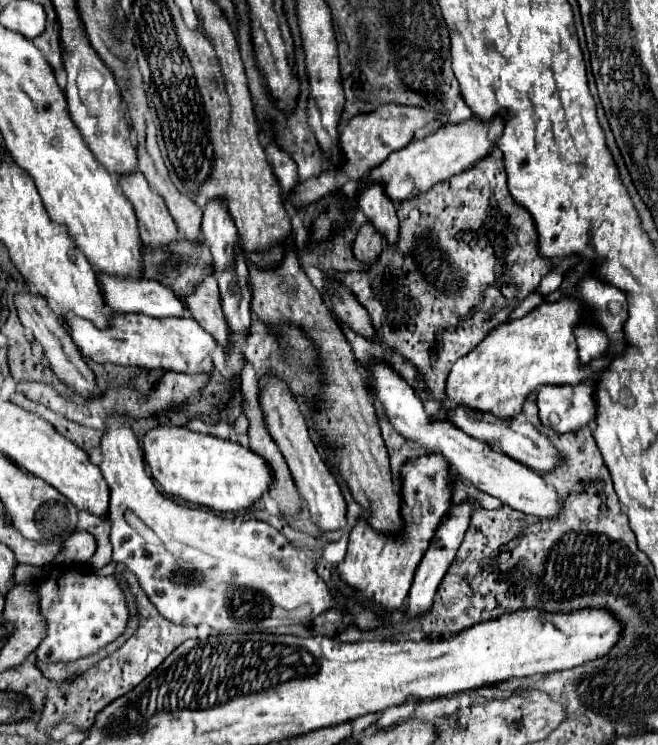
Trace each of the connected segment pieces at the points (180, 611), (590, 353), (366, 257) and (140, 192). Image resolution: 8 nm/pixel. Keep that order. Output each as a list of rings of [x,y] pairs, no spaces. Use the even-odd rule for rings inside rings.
[[[112,418],[106,422],[108,430],[102,436],[102,462],[100,470],[104,474],[106,484],[110,486],[110,542],[112,542],[112,562],[122,564],[130,572],[136,574],[140,588],[146,592],[150,602],[158,608],[158,612],[174,624],[180,626],[198,626],[202,622],[210,624],[214,630],[244,630],[256,632],[272,626],[286,624],[306,624],[314,616],[338,604],[336,598],[330,596],[326,584],[318,578],[318,574],[300,560],[298,550],[286,540],[276,528],[260,520],[226,520],[216,516],[212,510],[190,508],[184,504],[176,504],[174,500],[162,496],[150,474],[144,468],[138,440],[124,418]],[[126,512],[136,514],[154,534],[152,540],[146,540],[136,528],[132,528],[126,520]],[[308,606],[308,618],[304,616],[304,608]]]
[[[584,324],[576,330],[576,342],[578,342],[578,354],[580,354],[580,362],[588,362],[592,358],[598,358],[606,352],[608,348],[608,340],[604,336],[604,332],[600,328],[596,328],[594,324]]]
[[[364,222],[362,228],[358,230],[352,250],[354,256],[366,264],[370,264],[374,258],[378,258],[378,254],[384,248],[384,236],[376,230],[376,226],[372,226],[372,222]]]
[[[140,172],[120,180],[120,188],[134,206],[144,246],[154,250],[158,246],[170,246],[172,242],[178,242],[178,228],[166,208],[164,198],[160,198],[160,194],[148,186]]]

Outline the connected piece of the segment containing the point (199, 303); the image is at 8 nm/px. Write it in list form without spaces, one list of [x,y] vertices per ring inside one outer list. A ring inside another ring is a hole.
[[[208,276],[184,300],[188,302],[188,308],[194,316],[194,320],[204,330],[208,330],[208,334],[212,334],[214,340],[226,350],[226,346],[228,346],[228,326],[226,326],[226,320],[224,320],[224,314],[222,314],[216,280],[212,280],[212,276]]]

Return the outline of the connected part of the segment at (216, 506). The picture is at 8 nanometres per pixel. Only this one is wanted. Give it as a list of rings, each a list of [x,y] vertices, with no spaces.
[[[160,426],[150,430],[144,436],[144,456],[152,476],[166,494],[216,512],[252,508],[274,484],[274,472],[260,454],[236,442],[188,430],[186,426]]]

